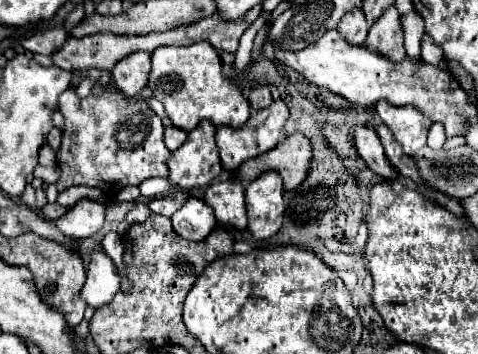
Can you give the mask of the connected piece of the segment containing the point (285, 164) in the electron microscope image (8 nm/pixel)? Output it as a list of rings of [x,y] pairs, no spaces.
[[[294,133],[280,141],[274,149],[258,155],[258,159],[242,163],[242,167],[238,167],[234,175],[240,181],[254,181],[266,171],[278,171],[284,181],[284,189],[296,189],[308,173],[310,159],[310,141],[302,133]]]

